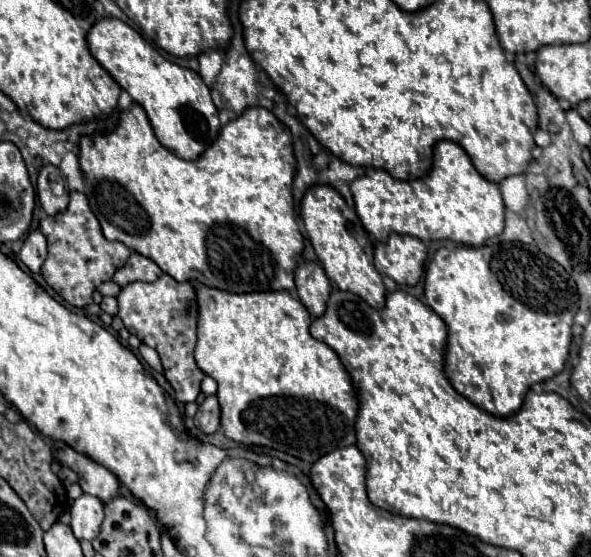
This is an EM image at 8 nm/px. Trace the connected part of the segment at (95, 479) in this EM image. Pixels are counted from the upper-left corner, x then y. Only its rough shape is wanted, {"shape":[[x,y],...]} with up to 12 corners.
{"shape":[[70,447],[54,459],[76,471],[82,491],[102,503],[120,493],[118,479]]}

